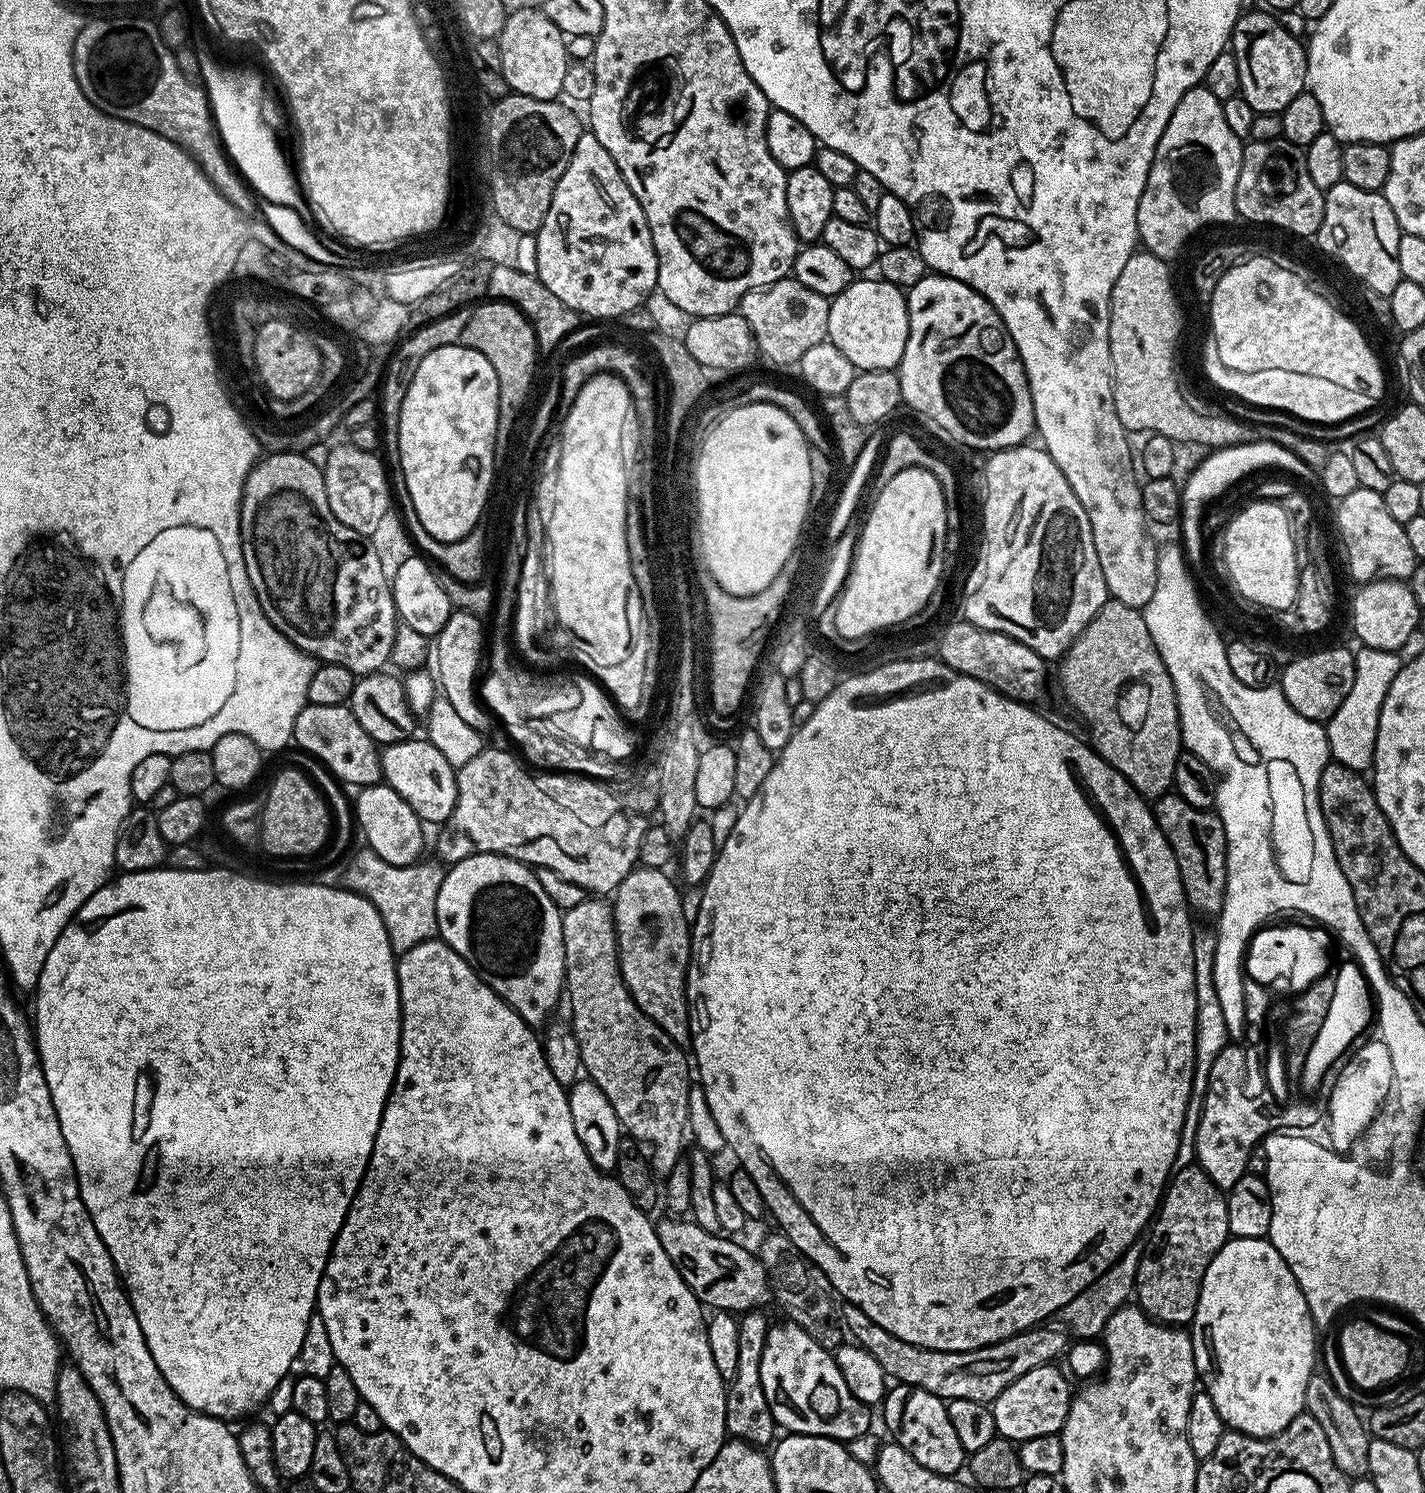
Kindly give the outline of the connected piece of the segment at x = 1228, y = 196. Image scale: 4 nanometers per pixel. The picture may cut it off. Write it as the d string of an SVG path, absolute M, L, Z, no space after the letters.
M1197 86L1186 90L1186 94L1182 94L1182 102L1174 106L1174 114L1170 114L1166 130L1162 130L1150 174L1138 202L1139 243L1158 258L1165 260L1174 246L1192 240L1195 232L1207 224L1228 224L1237 219L1236 187L1238 174L1242 170L1245 141L1234 134L1234 130L1230 130L1226 117L1222 114L1223 105L1223 100L1214 98L1208 88Z

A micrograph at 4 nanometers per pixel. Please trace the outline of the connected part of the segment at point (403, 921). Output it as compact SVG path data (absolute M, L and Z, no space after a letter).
M361 848L361 852L348 864L351 887L370 902L374 902L378 914L382 914L392 951L399 954L414 950L418 942L433 939L437 935L436 903L438 890L444 881L445 865L440 862L417 862L406 866L390 866L390 862L382 862L382 858L375 856L371 848Z

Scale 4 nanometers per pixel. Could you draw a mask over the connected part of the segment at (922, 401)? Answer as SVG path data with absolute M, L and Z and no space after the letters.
M929 274L922 277L914 287L907 289L906 295L908 298L908 337L906 338L906 350L902 354L898 369L903 403L909 404L914 411L921 412L926 419L933 420L936 423L935 427L940 432L947 429L959 436L960 440L967 441L970 444L1011 444L1020 439L1029 441L1036 432L1036 418L1034 416L1034 402L1030 398L1030 386L1026 378L1026 370L1022 366L1022 358L1014 346L1014 338L1010 338L1010 334L1006 330L1002 318L994 310L994 306L990 306L990 302L986 298L982 298L982 294L978 294L978 290L966 286L966 282L958 282L958 278L939 274Z

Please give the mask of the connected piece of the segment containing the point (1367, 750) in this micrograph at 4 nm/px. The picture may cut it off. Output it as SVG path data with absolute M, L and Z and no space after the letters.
M1363 646L1355 651L1354 658L1354 683L1350 686L1350 692L1343 699L1338 710L1326 722L1325 728L1331 759L1348 769L1364 772L1372 765L1374 742L1377 740L1378 715L1381 714L1382 702L1385 701L1390 682L1394 682L1404 660L1397 652L1374 650Z

